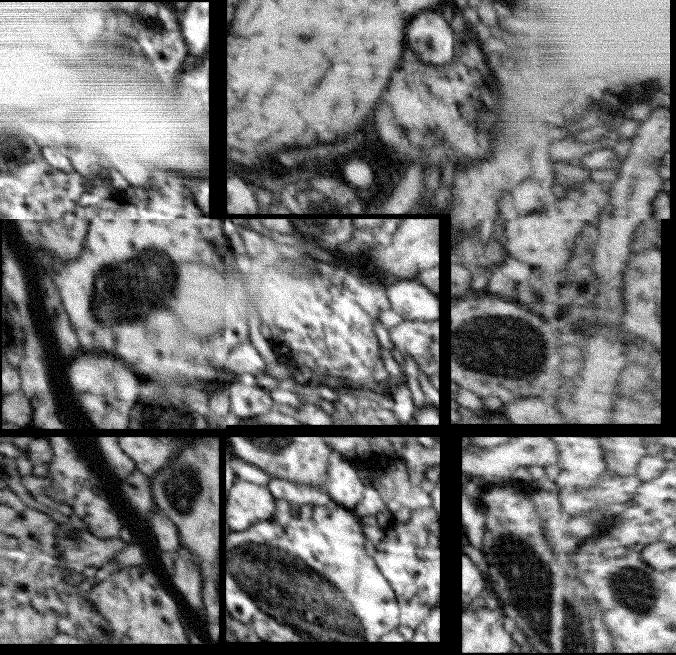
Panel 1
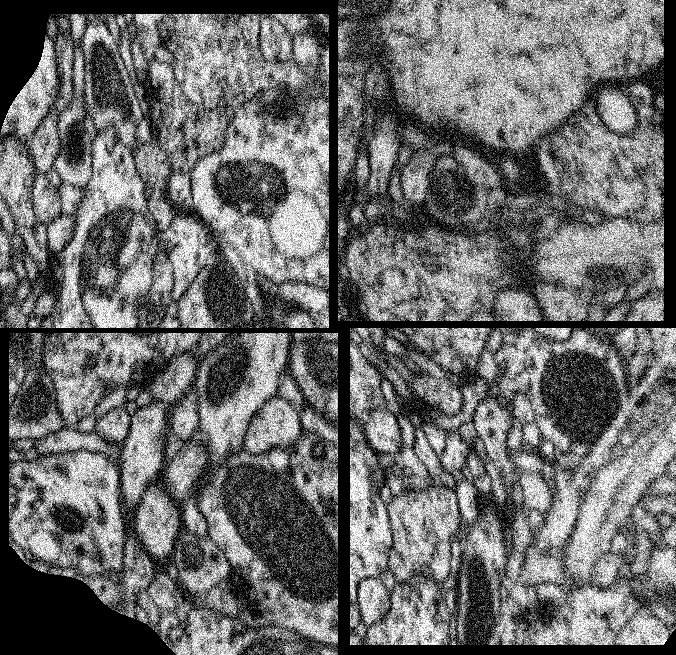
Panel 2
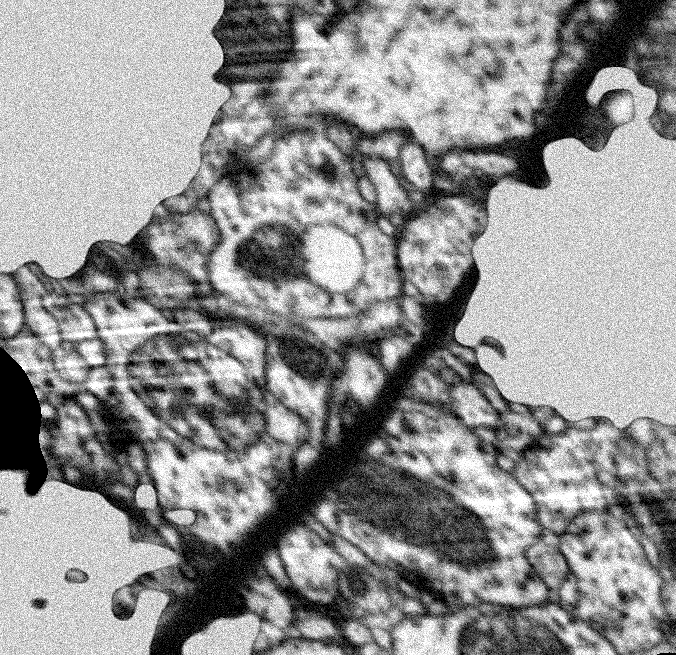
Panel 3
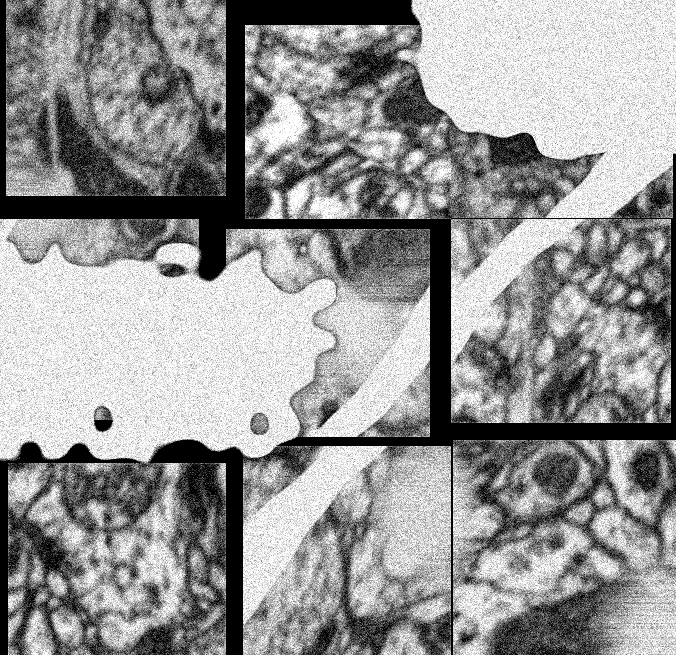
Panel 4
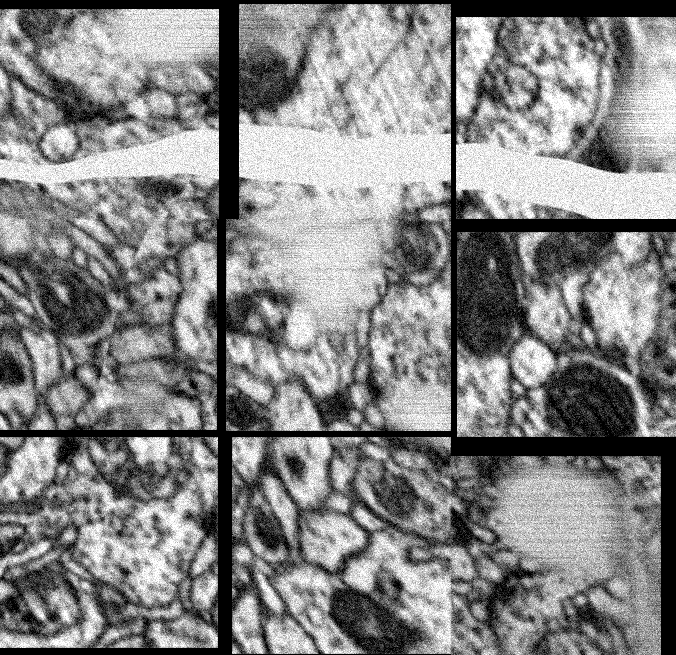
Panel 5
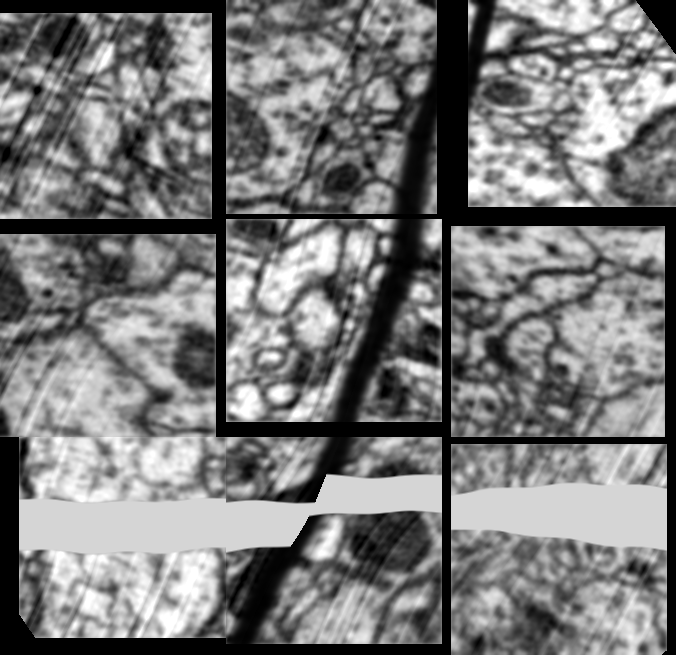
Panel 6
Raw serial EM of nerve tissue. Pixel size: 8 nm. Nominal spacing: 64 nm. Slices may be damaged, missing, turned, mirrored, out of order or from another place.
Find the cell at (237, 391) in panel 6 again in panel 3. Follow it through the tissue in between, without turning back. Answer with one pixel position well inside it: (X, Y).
(390, 196)

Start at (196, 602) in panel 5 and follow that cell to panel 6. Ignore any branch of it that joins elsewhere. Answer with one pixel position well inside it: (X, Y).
(379, 92)

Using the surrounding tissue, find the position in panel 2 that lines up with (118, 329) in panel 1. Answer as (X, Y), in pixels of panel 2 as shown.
(220, 206)

